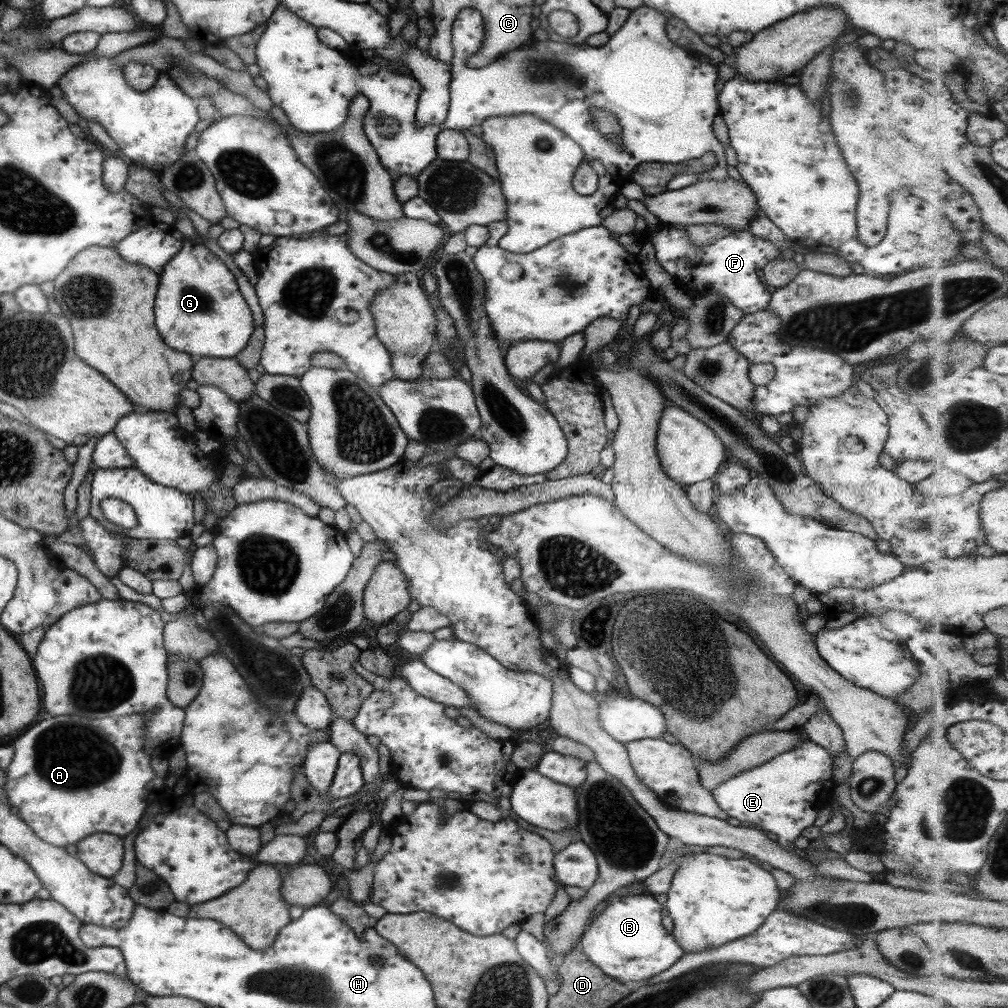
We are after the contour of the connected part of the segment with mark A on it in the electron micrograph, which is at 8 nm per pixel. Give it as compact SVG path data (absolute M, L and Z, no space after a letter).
M158 707L149 714L129 714L105 720L83 722L77 718L73 724L73 736L69 722L71 716L57 716L41 720L35 728L29 728L15 740L11 763L5 768L7 800L12 808L19 810L19 816L23 816L23 822L30 825L35 837L63 849L93 832L125 836L137 826L147 804L155 798L147 794L155 794L159 790L155 772L150 766L151 757L143 752L143 741L148 734L147 721L156 712L159 712Z

